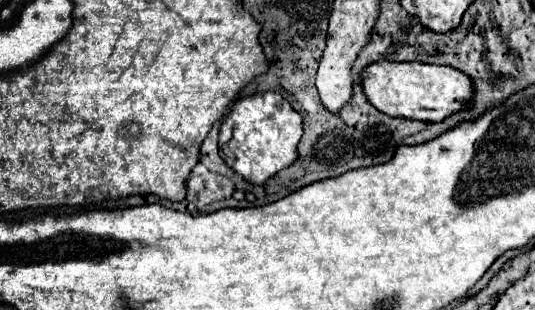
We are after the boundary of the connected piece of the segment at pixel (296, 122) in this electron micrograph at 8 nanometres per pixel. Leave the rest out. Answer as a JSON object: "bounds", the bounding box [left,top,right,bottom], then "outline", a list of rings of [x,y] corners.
{"bounds":[220,93,302,183],"outline":[[[256,93],[238,99],[220,127],[220,155],[246,181],[266,183],[280,169],[298,159],[296,145],[302,137],[302,117],[280,93]]]}

